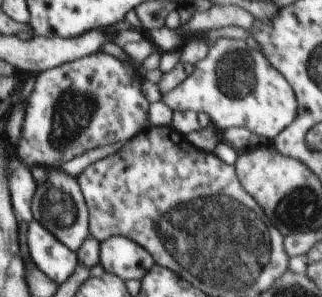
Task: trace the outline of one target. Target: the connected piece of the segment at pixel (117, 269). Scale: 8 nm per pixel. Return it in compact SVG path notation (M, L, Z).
M123 235L100 242L100 263L105 272L121 280L141 280L156 263L146 248Z

